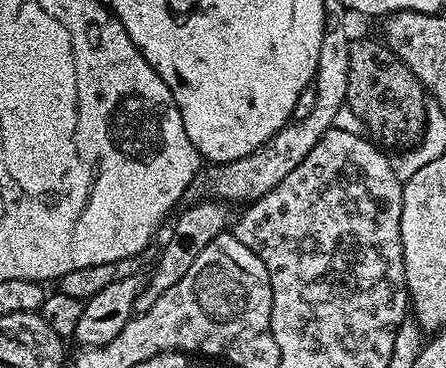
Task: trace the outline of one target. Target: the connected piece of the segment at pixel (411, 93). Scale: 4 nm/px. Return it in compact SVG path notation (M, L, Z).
M352 39L346 105L354 110L364 129L372 137L380 136L375 138L384 145L418 141L426 126L428 101L425 99L425 89L419 79L395 59L386 43L376 40Z

